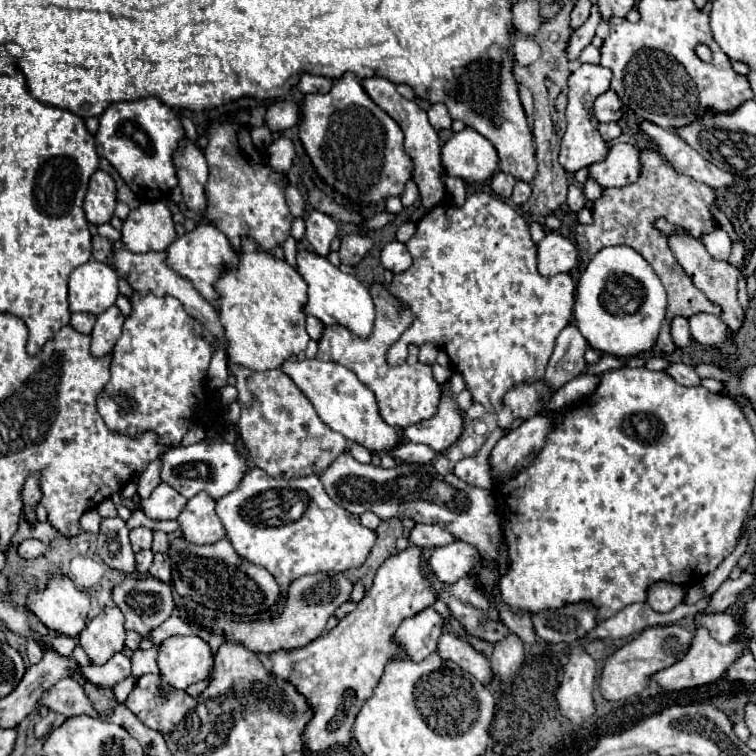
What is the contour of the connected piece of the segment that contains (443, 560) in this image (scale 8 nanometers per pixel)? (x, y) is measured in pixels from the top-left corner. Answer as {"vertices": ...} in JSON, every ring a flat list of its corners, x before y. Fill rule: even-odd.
{"vertices":[[459,539,451,545,433,549,433,553,429,557,429,565,431,565,433,573,437,575,437,579,443,583,449,583,449,585,459,581,461,577,469,575,469,571,473,569,473,565,477,561,479,561,477,549]]}

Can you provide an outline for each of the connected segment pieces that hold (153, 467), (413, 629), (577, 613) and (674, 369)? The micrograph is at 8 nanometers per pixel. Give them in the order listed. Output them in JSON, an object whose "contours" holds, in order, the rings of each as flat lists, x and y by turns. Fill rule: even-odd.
{"contours":[[[157,459,157,461,151,461,147,465,147,473,143,473,143,477,137,481,137,493,139,493,139,497,147,499,159,483,161,481,159,481,159,459]],[[427,607,399,625,395,631,395,643,407,653,411,661,423,661,437,649,441,633,443,617,435,609]],[[575,603,543,611,533,615,533,627,537,637,547,643,573,643,597,627,597,607,593,603]],[[671,363,671,365,665,369,665,373,667,373,673,381,677,381,679,385,699,385,699,377,695,375,693,367,689,367,689,365]]]}

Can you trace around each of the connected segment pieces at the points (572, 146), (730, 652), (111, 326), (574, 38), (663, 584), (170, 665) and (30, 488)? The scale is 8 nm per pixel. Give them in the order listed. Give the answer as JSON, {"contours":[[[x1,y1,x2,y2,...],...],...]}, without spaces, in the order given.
{"contours":[[[579,65,571,77,569,77,569,95,567,95,567,131,561,139,561,153,559,163,565,171,575,173,583,167,589,167,593,163,599,163,607,157,607,143,599,135,599,121,593,113,593,101,609,89,611,83,611,71,601,65]],[[699,627,695,629,693,633,693,641,691,641,691,647,687,651,687,655,683,659,679,659,675,665,655,673,653,681,657,681,663,689,669,689,669,691,681,691,681,689,689,689,689,687,699,687,699,685,707,685,707,683,713,683,717,681,745,651,749,649,749,639,745,639,743,635,737,635,733,637,729,643,719,643,711,637,709,629,705,627]],[[115,305,97,317,95,327,91,331,91,355,93,357,103,357,109,351,113,351,113,345,119,339,119,333,123,327,123,319,125,317]],[[593,3,591,17,585,21,585,25,581,25,581,27,571,35,571,41,569,41,569,45,567,45,567,59,569,59,569,61,575,61,575,59,579,57,579,53,581,53,581,49,585,49,585,47,591,43,599,21,601,21,601,17,599,17,597,5]],[[659,581,651,585,651,589,647,589,647,603,651,609,659,613,667,613,673,607,677,607,683,601,683,597,685,597,683,587,667,581]],[[169,637,159,645,157,665,161,685,179,691,207,677,213,655,201,637]],[[31,473,31,475,25,479,25,485,23,485,23,509,25,509,25,519,27,519,29,525,35,525,35,523,37,523,35,507,37,507,39,501,41,501,39,479,41,479,41,473]]]}

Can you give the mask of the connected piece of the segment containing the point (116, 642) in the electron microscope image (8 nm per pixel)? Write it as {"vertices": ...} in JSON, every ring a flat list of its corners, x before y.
{"vertices":[[119,607,103,609,87,627,79,633,79,645,87,653,93,665,105,665,111,655,125,647,123,613]]}

